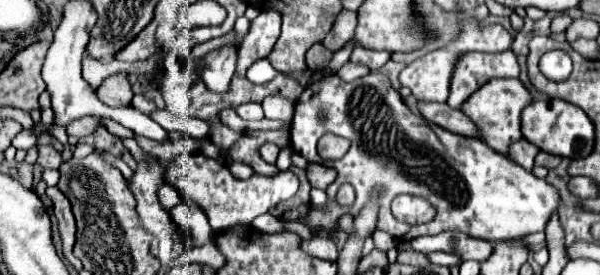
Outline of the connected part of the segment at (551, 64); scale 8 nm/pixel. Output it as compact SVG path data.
M551 50L541 58L539 68L551 80L565 80L571 74L571 58L565 50Z

